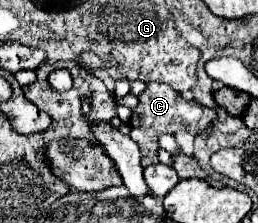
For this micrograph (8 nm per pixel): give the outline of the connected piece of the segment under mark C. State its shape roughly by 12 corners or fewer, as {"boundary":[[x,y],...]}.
{"boundary":[[149,82],[131,114],[143,168],[157,160],[163,132],[201,134],[215,110]]}

